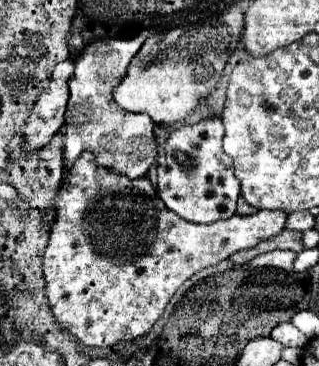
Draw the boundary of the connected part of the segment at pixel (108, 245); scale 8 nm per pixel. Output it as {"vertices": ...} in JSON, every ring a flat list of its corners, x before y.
{"vertices":[[84,151,82,159,78,159,70,173,62,179,56,221,50,231,50,243,44,251,42,265,48,283,46,295,54,317,78,341,90,347,110,347,118,341,134,341,152,329,174,291,196,271,216,265,236,251,250,249,260,241,278,235,284,227,284,211,258,211,244,217,232,215,226,221,210,225,190,223,166,209,146,177,132,181,124,175,106,171,94,163,90,151]]}

